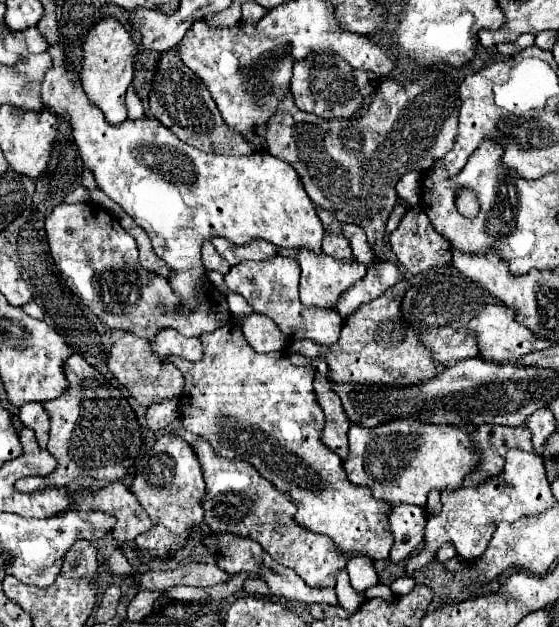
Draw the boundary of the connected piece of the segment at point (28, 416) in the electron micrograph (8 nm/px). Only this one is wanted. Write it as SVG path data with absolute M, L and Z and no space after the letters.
M24 404L20 408L20 420L22 424L26 424L28 428L32 428L36 432L36 440L40 444L40 448L46 448L48 442L48 430L50 430L50 416L46 412L46 408L42 408L42 404Z

